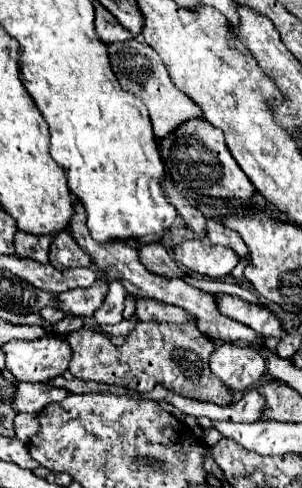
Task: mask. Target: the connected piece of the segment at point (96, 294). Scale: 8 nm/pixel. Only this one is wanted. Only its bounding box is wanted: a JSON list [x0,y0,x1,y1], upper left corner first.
[58,277,108,317]

